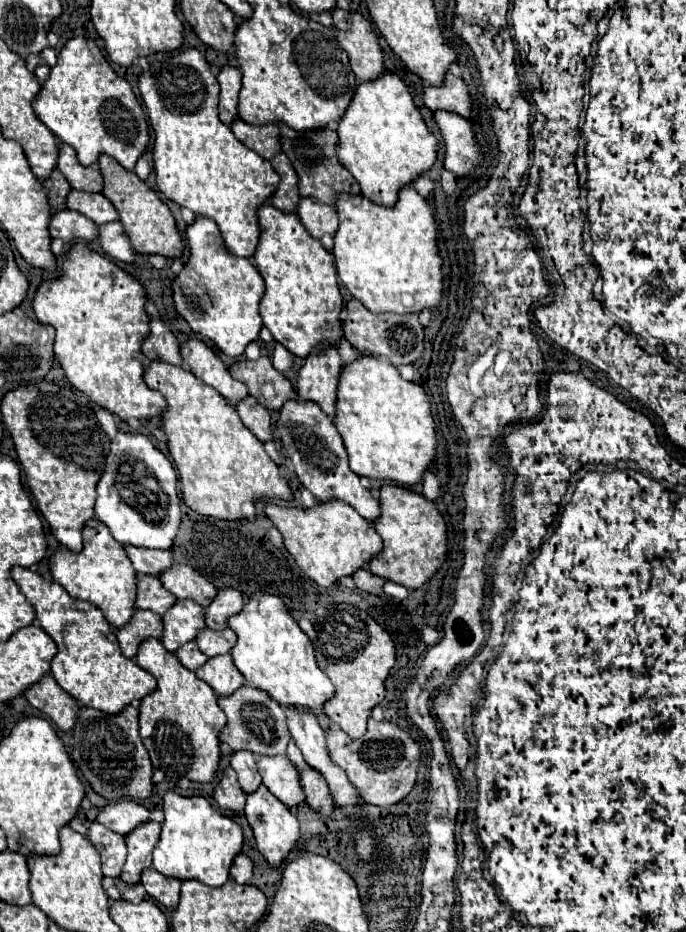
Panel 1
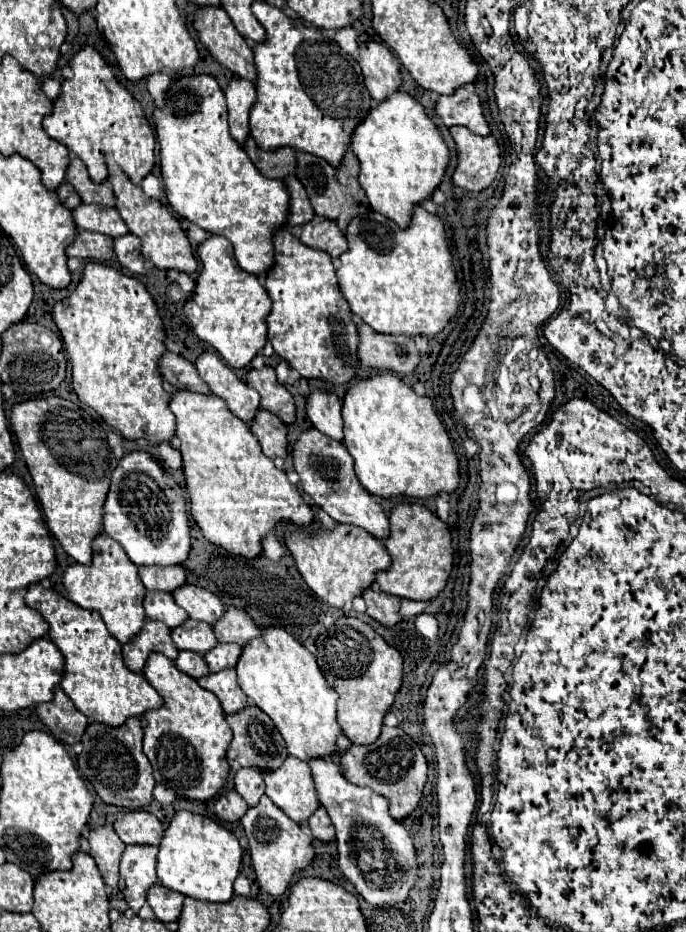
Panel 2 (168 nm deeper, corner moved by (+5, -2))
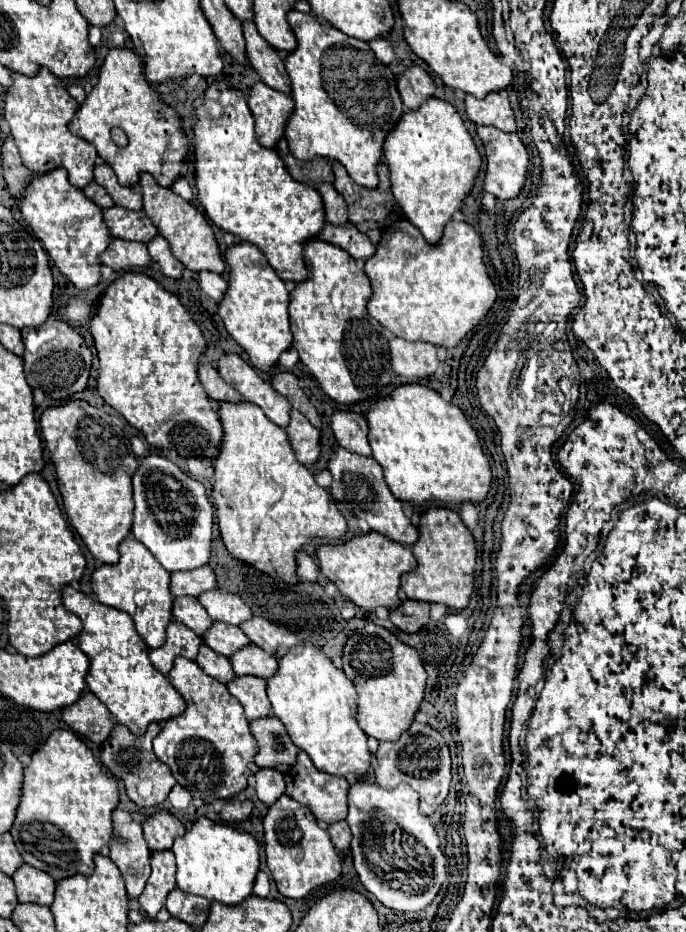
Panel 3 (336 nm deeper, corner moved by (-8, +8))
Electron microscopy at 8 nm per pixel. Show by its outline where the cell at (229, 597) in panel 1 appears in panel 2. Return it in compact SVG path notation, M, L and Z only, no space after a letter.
M227 608L223 618L219 618L219 622L215 622L213 626L215 630L215 638L219 638L219 642L237 642L239 646L243 646L245 642L249 642L251 638L259 636L259 628L253 624L251 616L239 608Z

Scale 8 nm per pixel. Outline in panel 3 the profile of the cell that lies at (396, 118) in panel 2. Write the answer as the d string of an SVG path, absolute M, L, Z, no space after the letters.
M438 98L426 100L416 112L404 114L388 134L384 142L384 160L390 168L392 194L404 214L422 232L428 244L440 244L444 224L462 208L482 168L482 156L462 116L448 102Z

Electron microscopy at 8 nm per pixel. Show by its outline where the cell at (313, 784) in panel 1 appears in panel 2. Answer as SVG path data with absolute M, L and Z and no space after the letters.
M319 806L313 812L313 816L309 818L309 828L311 828L311 836L317 840L333 840L335 838L335 828L331 824L327 810L323 810L323 806Z

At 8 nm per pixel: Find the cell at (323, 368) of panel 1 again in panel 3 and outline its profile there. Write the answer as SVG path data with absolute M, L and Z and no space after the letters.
M334 412L332 414L332 430L336 442L348 452L360 456L372 456L368 444L368 422L358 412Z

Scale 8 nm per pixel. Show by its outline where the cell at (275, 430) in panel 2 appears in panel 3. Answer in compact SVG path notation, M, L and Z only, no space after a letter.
M292 410L286 434L292 442L296 458L304 466L314 466L320 460L320 430L314 428L298 410Z

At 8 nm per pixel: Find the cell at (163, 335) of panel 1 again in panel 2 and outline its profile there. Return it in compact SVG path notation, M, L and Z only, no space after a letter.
M165 350L163 356L159 358L159 374L165 382L169 382L175 388L187 388L191 392L209 394L209 388L199 378L195 366L171 350Z

